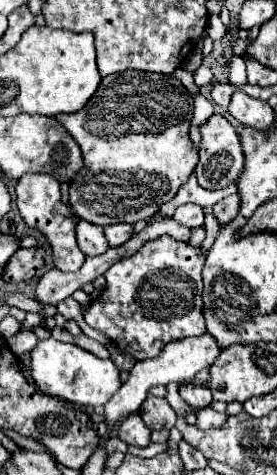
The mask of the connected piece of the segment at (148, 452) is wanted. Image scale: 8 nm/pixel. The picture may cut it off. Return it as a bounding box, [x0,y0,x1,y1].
[127,442,168,458]

